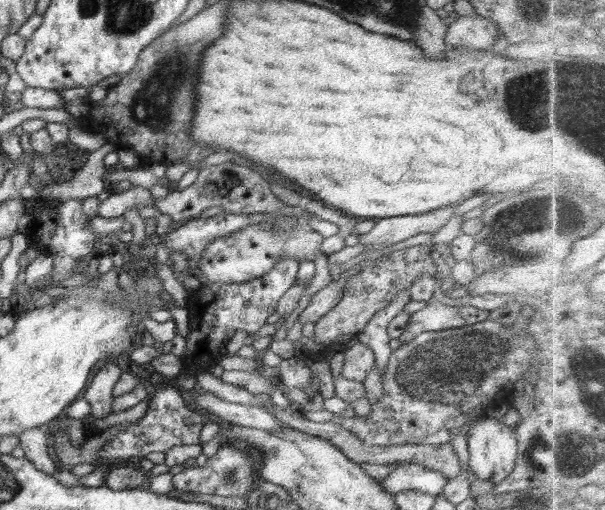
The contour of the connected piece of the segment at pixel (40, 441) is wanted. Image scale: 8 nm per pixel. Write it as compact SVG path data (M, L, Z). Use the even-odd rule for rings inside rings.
M42 427L29 428L19 434L21 448L25 451L27 458L35 468L45 472L46 474L58 475L61 468L58 461L49 456L49 445L52 437L46 429Z

